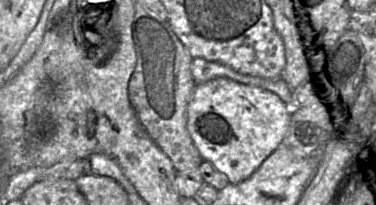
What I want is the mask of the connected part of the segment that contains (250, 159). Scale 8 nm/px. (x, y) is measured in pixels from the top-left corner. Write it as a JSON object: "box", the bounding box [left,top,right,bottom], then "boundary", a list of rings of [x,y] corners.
{"box":[187,78,293,184],"boundary":[[[216,78],[202,84],[197,84],[192,92],[187,112],[187,128],[203,161],[210,162],[220,173],[224,174],[229,184],[239,184],[250,178],[261,164],[282,144],[290,125],[290,115],[293,107],[288,106],[272,92],[255,86],[243,85],[227,78]]]}

